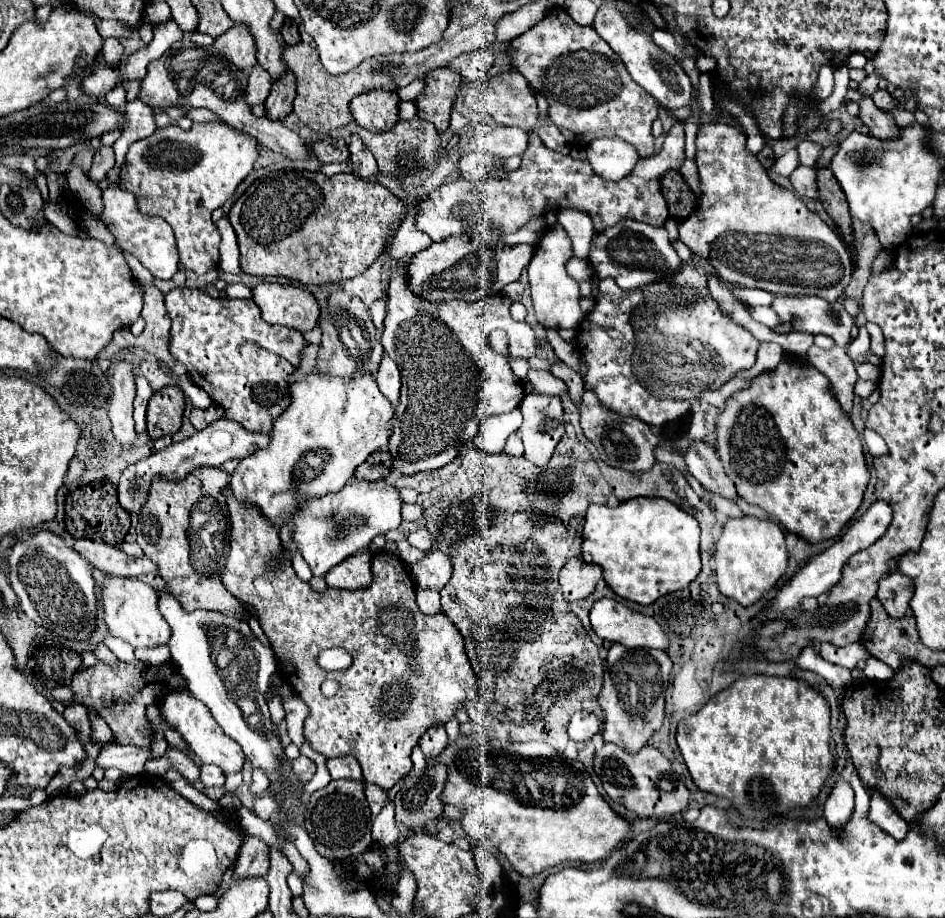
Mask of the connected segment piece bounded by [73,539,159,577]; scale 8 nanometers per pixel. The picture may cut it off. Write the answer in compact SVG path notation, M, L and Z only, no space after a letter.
M75 539L73 547L97 569L113 575L125 577L143 577L147 573L157 573L157 565L147 557L133 559L123 553L119 547L111 547L109 543L95 543L91 539Z

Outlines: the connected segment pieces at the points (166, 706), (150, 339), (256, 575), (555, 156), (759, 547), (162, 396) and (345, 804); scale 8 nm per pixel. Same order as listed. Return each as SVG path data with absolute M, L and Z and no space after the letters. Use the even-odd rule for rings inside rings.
M189 691L167 695L163 699L161 713L165 715L165 721L183 735L183 739L201 757L203 763L217 765L225 773L237 773L237 771L241 771L241 767L245 763L245 755L243 755L241 747L229 735L225 735L225 731L215 723L211 711L207 711L207 707L203 703L199 703L199 699L195 699Z
M145 287L145 297L143 297L143 319L145 319L145 331L139 337L141 347L149 353L155 355L157 361L165 363L167 369L171 371L173 377L185 375L185 367L181 363L177 363L169 351L169 327L171 327L171 319L167 315L167 309L163 305L163 293L157 287Z
M229 489L223 493L227 497L233 529L231 551L227 565L221 571L221 581L231 595L255 607L259 623L269 637L271 647L275 649L279 677L285 679L285 683L289 683L311 707L311 715L305 721L305 739L317 753L325 755L327 759L345 755L355 757L363 769L365 783L375 783L389 791L411 771L411 751L419 743L421 735L435 725L445 725L451 721L467 701L477 697L479 685L469 665L459 629L445 615L423 615L419 611L409 565L387 551L373 555L373 583L367 589L357 591L327 589L327 593L321 595L315 593L309 583L299 581L289 563L277 569L269 567L269 559L281 551L279 529L275 529L253 507L237 503ZM331 647L343 647L349 651L353 665L345 671L323 671L317 665L317 655ZM325 679L337 679L341 683L337 695L329 699L321 693L321 683Z
M677 123L665 137L663 149L647 159L639 159L635 169L621 181L605 181L593 175L587 161L573 159L559 151L547 149L535 131L529 131L529 147L523 155L521 167L507 177L487 179L485 183L455 181L431 191L425 201L417 205L417 229L429 233L433 241L443 241L455 235L469 233L469 227L481 219L493 223L493 235L509 235L519 231L531 219L547 215L551 209L585 211L595 227L595 233L605 231L621 219L635 219L653 227L663 227L667 221L667 201L661 193L661 179L669 171L679 171L685 161L683 125Z
M729 517L723 533L715 545L715 577L719 591L741 603L753 605L771 589L787 569L787 547L785 533L777 521L757 517Z
M165 387L149 399L147 407L147 435L149 439L161 439L173 435L181 427L185 399L179 387Z
M337 779L327 787L315 791L309 797L309 807L305 811L305 829L315 843L319 855L327 859L347 859L351 855L363 853L371 847L371 811L363 793L361 781Z

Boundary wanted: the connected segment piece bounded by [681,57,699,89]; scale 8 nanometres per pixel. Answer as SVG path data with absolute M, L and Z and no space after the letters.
M687 57L681 61L681 67L685 69L685 73L691 77L691 83L693 83L693 89L697 89L697 83L699 83L699 71L695 69L695 59L693 57Z

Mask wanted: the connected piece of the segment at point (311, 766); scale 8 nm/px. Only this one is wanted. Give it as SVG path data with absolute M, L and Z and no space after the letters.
M301 755L299 759L295 759L291 763L291 767L293 767L293 773L299 777L301 783L307 783L315 775L315 763L311 759L307 759L305 755Z

